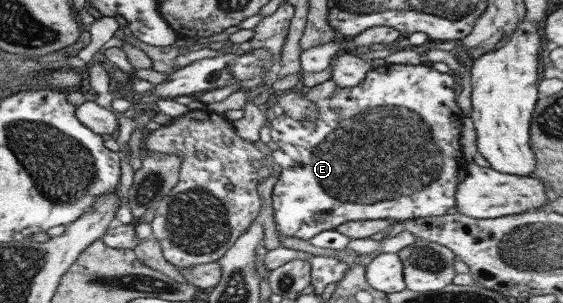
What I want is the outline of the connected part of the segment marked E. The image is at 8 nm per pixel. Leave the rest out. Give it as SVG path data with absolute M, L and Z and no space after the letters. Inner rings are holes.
M385 63L382 66L377 66L371 72L367 72L365 78L361 80L361 84L357 84L357 86L340 88L331 80L327 80L323 84L309 88L309 92L303 94L303 99L313 103L317 109L317 118L313 122L305 122L305 120L297 122L285 114L269 116L267 123L269 135L271 135L271 142L277 145L277 150L273 151L271 160L279 166L279 174L276 175L277 181L271 191L273 219L275 224L279 226L279 240L285 236L293 236L293 238L308 241L309 238L323 230L334 230L337 226L350 221L393 219L396 222L401 220L405 222L409 219L445 215L447 210L455 205L454 192L466 175L466 163L462 159L460 144L462 115L451 86L453 86L453 77L447 73L436 72L431 66ZM320 214L323 215L323 222L315 224L313 217Z

